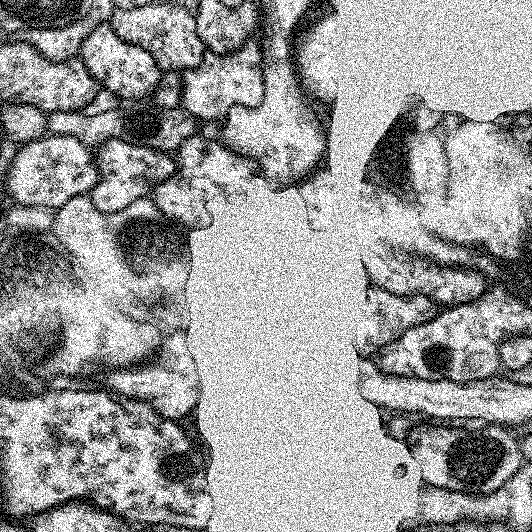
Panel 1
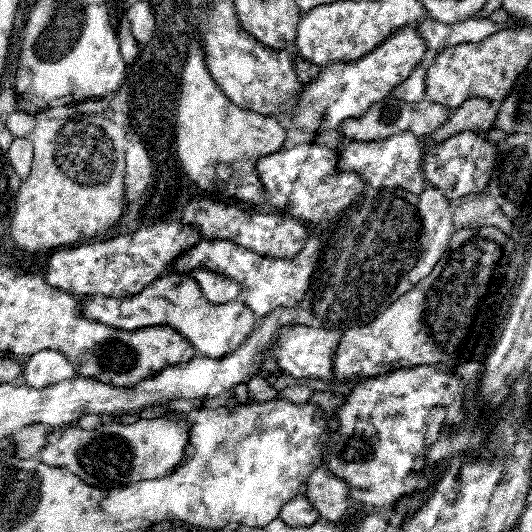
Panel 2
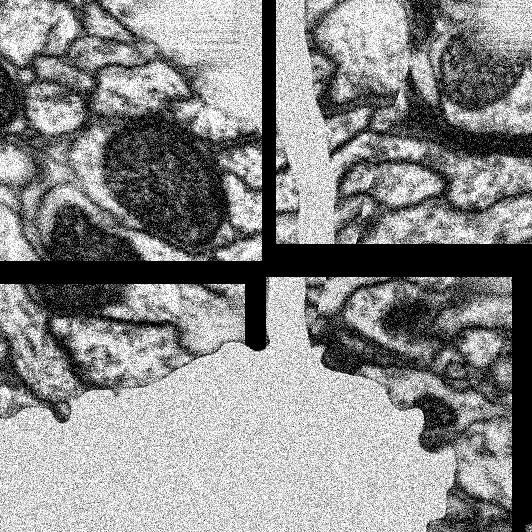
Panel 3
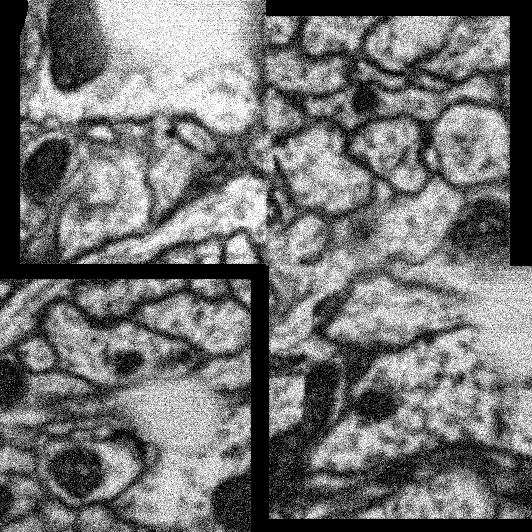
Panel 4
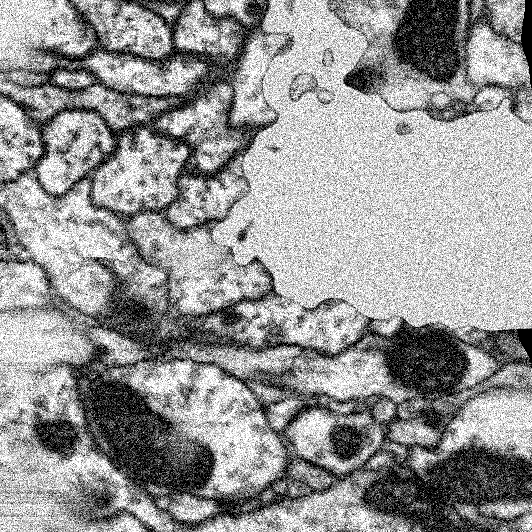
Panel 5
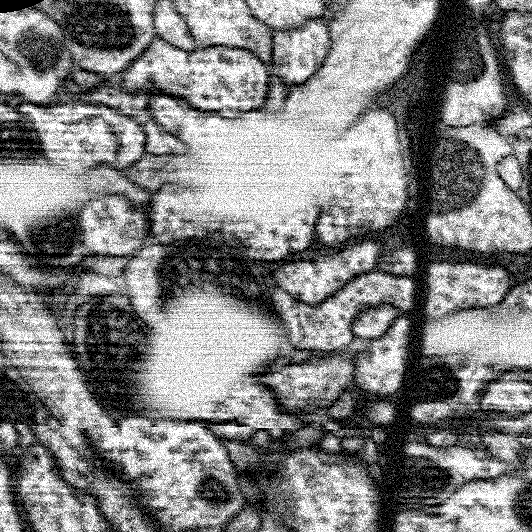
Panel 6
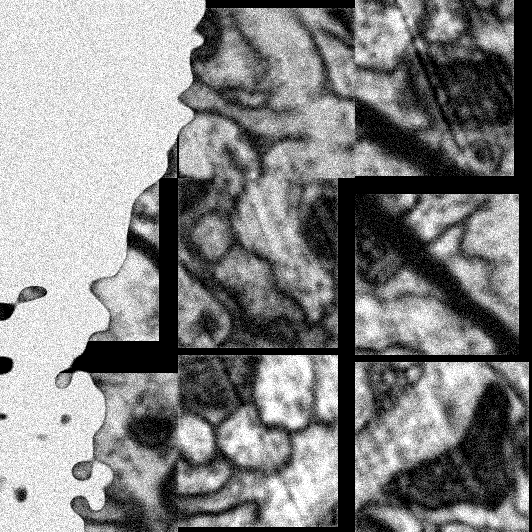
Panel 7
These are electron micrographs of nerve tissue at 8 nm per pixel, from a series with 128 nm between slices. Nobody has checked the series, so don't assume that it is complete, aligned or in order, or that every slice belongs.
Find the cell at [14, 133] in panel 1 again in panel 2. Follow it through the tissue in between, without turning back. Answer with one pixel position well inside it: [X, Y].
[477, 115]

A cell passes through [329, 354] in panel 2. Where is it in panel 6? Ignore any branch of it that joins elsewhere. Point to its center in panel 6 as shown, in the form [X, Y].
[302, 388]

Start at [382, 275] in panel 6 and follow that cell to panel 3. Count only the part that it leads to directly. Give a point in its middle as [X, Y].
[401, 185]

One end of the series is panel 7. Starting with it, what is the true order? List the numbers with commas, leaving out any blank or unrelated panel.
7, 5, 4, 1, 2, 6, 3

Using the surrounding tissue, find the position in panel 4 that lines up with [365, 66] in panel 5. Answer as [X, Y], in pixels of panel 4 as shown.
[147, 88]

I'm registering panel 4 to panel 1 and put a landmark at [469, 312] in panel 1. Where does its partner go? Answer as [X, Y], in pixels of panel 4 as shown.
[85, 317]

